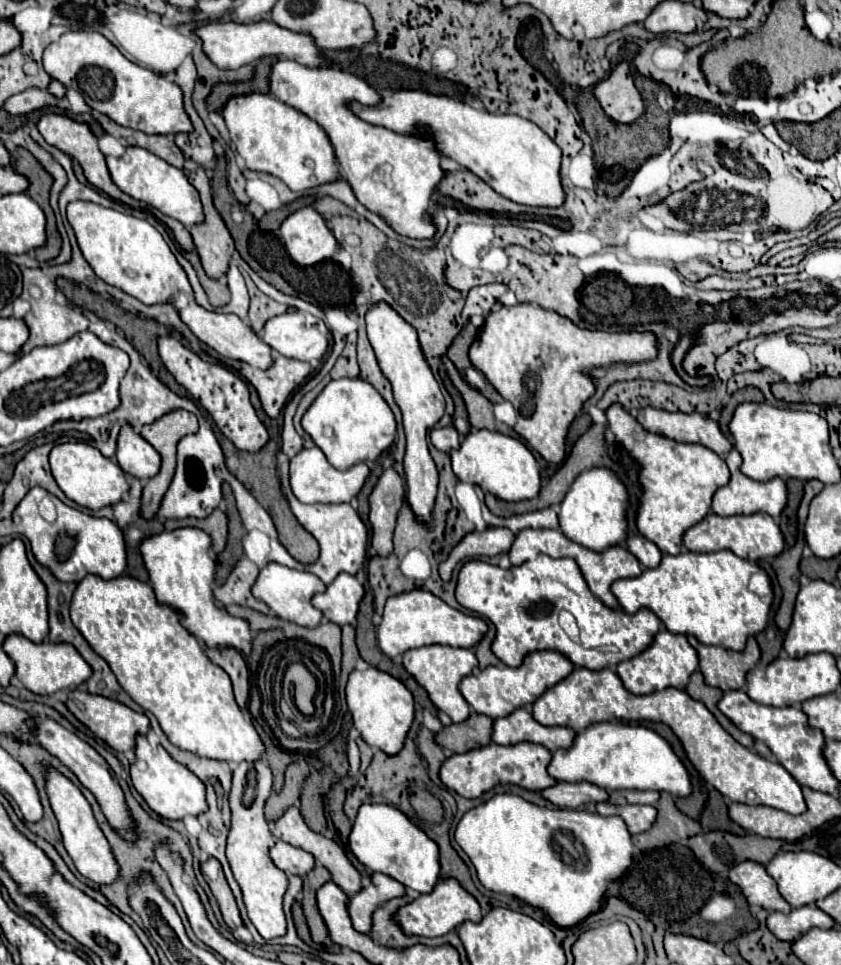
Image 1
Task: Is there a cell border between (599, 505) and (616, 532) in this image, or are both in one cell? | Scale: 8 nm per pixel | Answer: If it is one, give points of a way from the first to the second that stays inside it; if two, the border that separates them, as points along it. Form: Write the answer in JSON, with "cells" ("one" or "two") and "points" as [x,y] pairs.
{"cells":"one","points":[[606,519]]}

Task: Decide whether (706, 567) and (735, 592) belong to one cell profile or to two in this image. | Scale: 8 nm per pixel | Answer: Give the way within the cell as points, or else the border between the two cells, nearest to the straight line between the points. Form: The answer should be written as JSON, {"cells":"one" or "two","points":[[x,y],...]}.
{"cells":"one","points":[[735,585]]}

